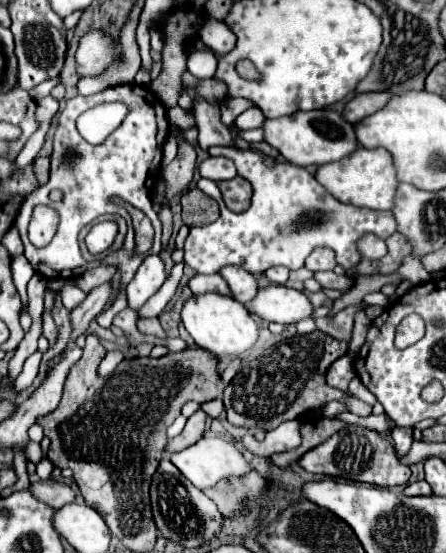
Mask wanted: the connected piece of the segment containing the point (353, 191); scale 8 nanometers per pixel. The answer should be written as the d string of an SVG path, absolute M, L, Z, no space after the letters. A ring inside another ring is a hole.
M359 147L347 159L321 165L315 177L327 191L331 191L335 199L343 203L353 203L355 207L367 207L379 211L391 211L391 207L395 205L395 191L399 181L395 175L395 163L391 159L391 153L387 153L385 149Z

